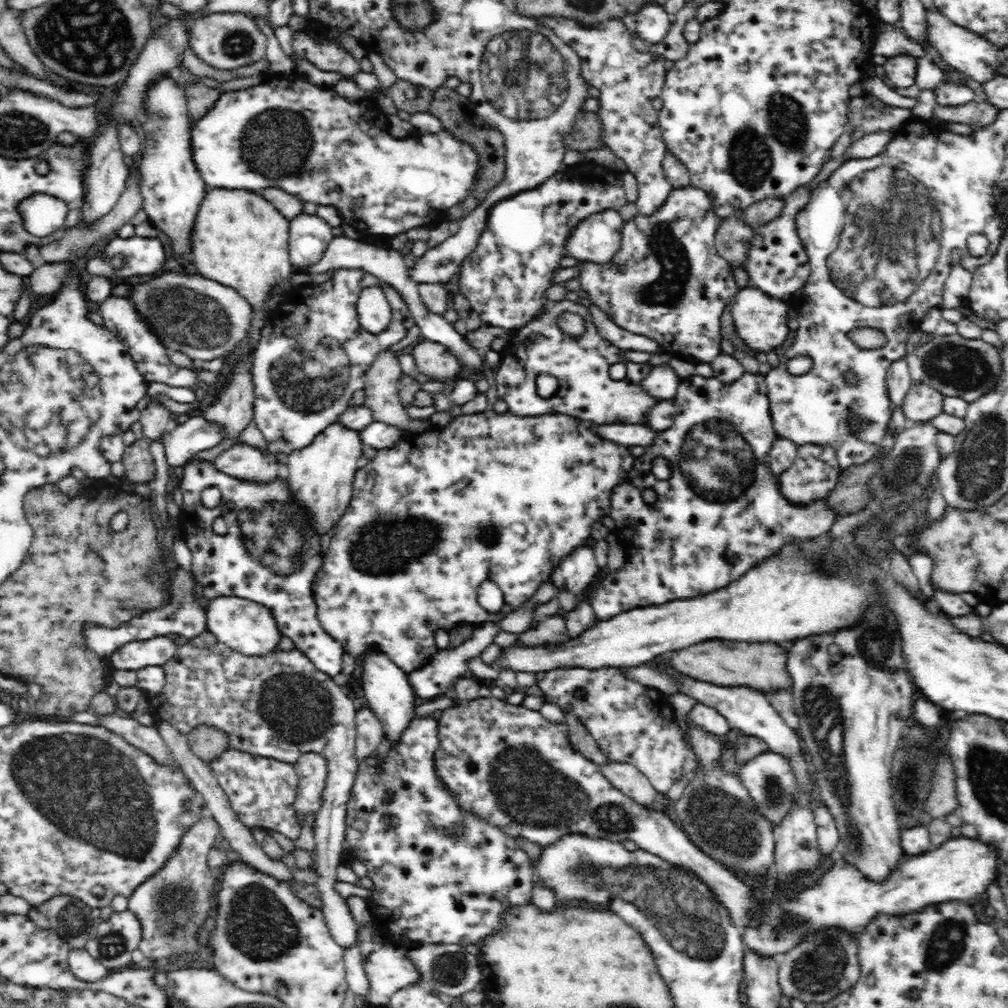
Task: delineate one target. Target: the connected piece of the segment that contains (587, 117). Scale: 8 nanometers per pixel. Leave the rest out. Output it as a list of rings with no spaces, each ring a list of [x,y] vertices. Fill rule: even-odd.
[[[582,110],[576,114],[574,126],[570,132],[562,136],[566,150],[584,152],[593,148],[602,147],[604,131],[600,119],[594,112]]]

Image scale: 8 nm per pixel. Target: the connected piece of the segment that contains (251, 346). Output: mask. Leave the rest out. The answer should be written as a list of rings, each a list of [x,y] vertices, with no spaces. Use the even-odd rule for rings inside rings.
[[[208,188],[205,194],[206,200],[202,200],[202,206],[194,218],[194,266],[196,272],[204,278],[216,280],[224,286],[230,286],[238,290],[246,301],[254,309],[254,318],[248,335],[246,346],[251,353],[258,348],[259,339],[262,338],[261,330],[270,322],[272,315],[266,306],[268,294],[275,285],[280,288],[289,286],[289,279],[296,271],[289,255],[289,220],[286,220],[268,200],[262,196],[248,192],[248,190],[218,190]]]

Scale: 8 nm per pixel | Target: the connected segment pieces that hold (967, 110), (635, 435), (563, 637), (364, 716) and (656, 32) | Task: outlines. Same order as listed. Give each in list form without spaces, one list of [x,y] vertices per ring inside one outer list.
[[[980,99],[955,107],[944,106],[937,102],[933,109],[936,121],[966,124],[975,129],[993,123],[999,111],[999,108],[996,108],[993,104]]]
[[[615,423],[589,426],[592,431],[596,431],[603,439],[625,447],[650,446],[652,440],[654,440],[656,434],[658,434],[658,431],[638,424]]]
[[[557,614],[536,622],[519,636],[522,645],[535,648],[537,645],[561,645],[571,639],[564,618]]]
[[[370,708],[357,710],[354,722],[357,730],[355,755],[359,760],[366,759],[376,754],[384,736],[383,726]]]
[[[649,2],[633,16],[638,36],[647,43],[659,43],[669,31],[673,16],[666,13],[663,5]]]

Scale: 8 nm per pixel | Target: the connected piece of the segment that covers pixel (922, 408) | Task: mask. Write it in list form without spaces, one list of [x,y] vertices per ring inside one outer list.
[[[916,383],[903,402],[903,411],[912,421],[927,421],[943,412],[945,396],[931,386]]]

